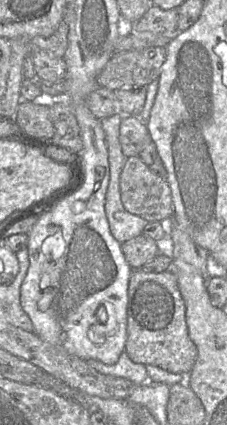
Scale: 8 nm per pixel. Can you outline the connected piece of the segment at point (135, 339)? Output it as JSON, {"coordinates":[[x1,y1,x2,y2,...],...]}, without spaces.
{"coordinates":[[134,269,128,285,127,340,124,349,130,360,188,375,195,364,197,348,189,337,185,311,177,277,172,271,156,273]]}

